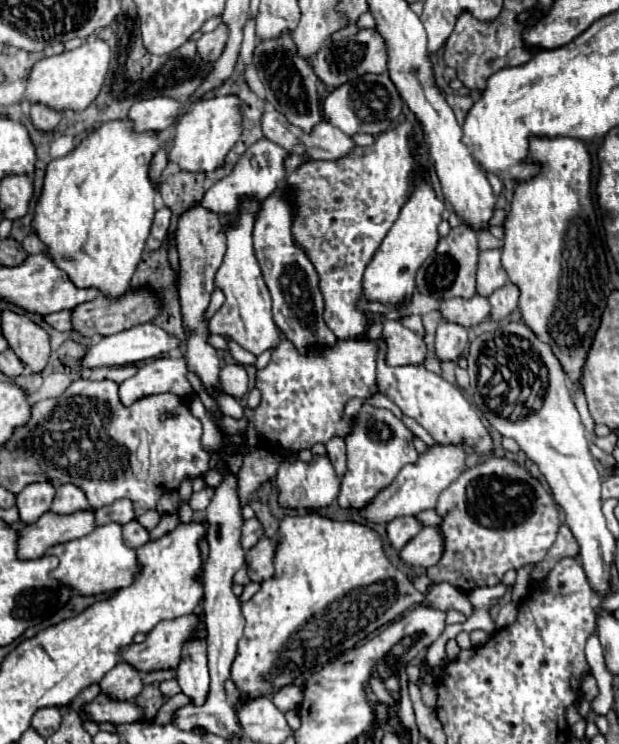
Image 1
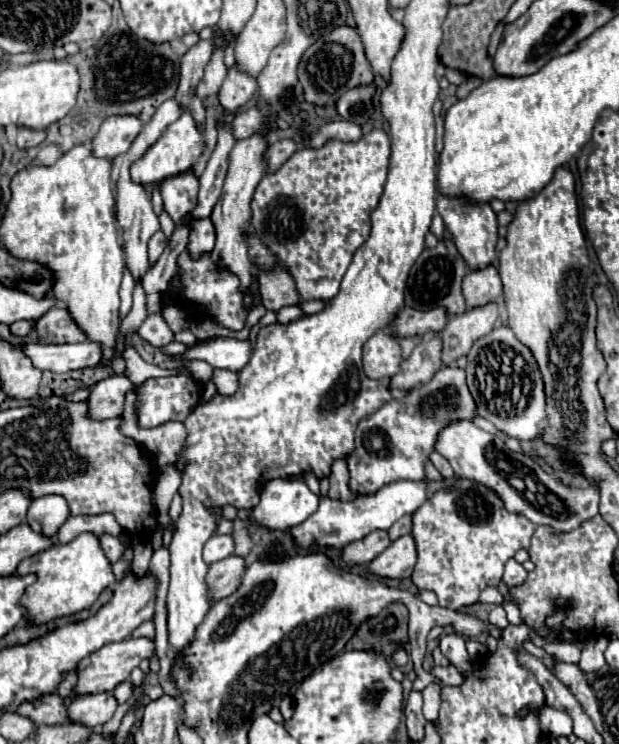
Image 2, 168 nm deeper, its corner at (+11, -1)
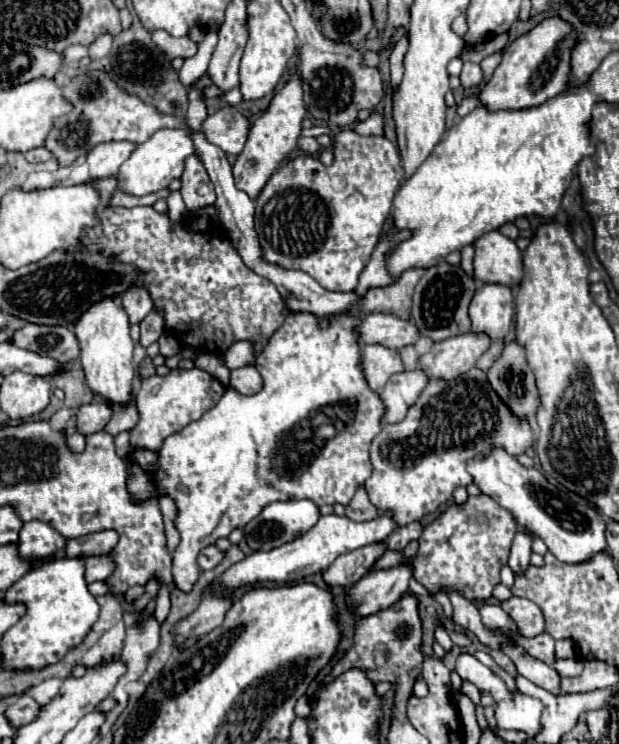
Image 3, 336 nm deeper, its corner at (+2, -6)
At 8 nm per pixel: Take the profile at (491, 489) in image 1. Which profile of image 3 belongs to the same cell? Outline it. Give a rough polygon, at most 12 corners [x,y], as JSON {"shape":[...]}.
{"shape":[[469,496],[423,530],[405,558],[437,592],[483,602],[499,584],[517,528],[493,498]]}

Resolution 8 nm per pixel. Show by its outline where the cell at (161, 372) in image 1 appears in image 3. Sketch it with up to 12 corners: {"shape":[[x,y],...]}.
{"shape":[[107,402],[77,410],[77,432],[89,436],[105,428],[113,414]]}

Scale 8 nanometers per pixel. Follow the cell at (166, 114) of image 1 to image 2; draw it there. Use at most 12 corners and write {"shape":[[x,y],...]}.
{"shape":[[110,115],[92,141],[94,155],[130,149],[144,123],[136,115]]}

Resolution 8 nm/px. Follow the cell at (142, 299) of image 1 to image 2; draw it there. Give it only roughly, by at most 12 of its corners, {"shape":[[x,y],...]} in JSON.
{"shape":[[66,307],[36,321],[40,343],[82,343],[86,333]]}

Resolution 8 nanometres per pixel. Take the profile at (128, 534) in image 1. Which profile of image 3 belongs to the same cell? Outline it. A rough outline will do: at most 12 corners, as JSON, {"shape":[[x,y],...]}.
{"shape":[[107,556],[85,558],[85,580],[105,580],[115,564]]}

